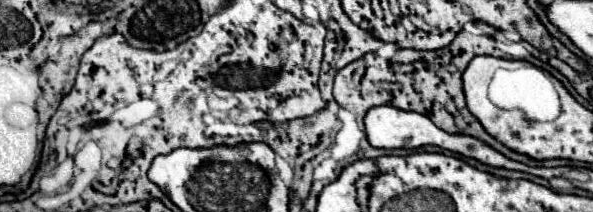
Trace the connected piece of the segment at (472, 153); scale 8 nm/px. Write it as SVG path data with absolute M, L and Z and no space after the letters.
M371 107L371 111L367 111L365 115L365 135L369 139L369 143L373 147L383 147L383 149L397 149L397 147L405 147L405 149L415 149L415 147L423 147L423 145L437 145L441 149L449 149L455 153L461 153L465 157L477 159L485 165L491 167L503 167L503 169L515 169L515 171L525 171L543 179L551 179L551 177L569 177L569 167L529 167L525 163L507 159L505 155L501 155L499 151L495 151L493 147L489 147L487 143L483 143L481 139L469 137L469 135L451 135L439 127L435 127L435 123L431 119L427 119L427 115L419 115L415 111L399 111L397 107Z

